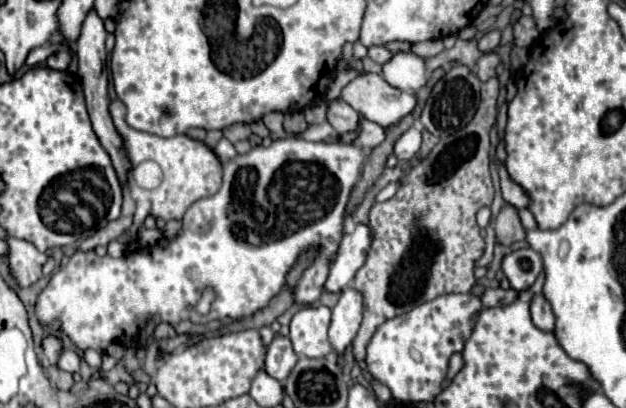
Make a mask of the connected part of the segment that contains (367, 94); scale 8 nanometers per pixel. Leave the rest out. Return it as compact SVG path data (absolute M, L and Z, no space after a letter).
M359 74L343 88L341 100L383 128L401 122L417 104L413 94L391 88L379 74Z

